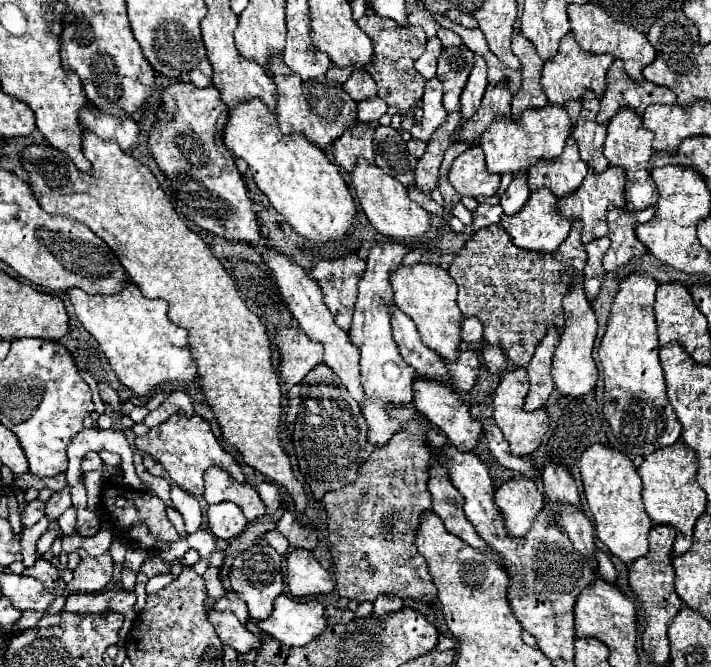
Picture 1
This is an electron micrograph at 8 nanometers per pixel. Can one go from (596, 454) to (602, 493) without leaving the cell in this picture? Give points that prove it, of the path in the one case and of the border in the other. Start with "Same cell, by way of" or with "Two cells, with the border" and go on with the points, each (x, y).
Same cell, by way of (605, 490)

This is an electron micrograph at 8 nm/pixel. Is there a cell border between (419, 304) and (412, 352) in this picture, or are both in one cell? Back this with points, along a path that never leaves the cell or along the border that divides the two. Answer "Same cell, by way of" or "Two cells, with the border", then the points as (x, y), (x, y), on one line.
Two cells, with the border (394, 305), (414, 321), (424, 345), (428, 349), (435, 351), (443, 359)

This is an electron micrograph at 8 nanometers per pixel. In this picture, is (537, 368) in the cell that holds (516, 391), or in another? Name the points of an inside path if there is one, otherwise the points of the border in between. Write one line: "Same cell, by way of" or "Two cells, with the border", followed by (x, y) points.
Two cells, with the border (526, 368), (526, 371), (529, 375), (529, 391), (523, 408), (526, 411), (532, 412), (538, 410), (540, 407), (545, 406)

